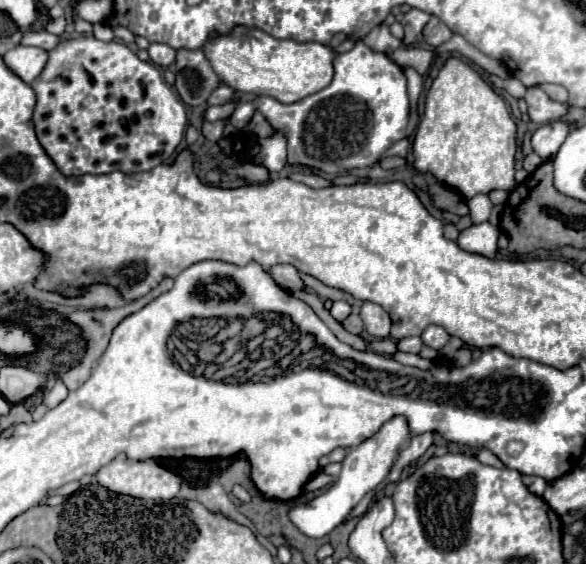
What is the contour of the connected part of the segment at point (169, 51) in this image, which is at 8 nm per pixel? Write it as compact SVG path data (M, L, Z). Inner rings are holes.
M151 43L148 48L150 59L160 67L169 67L176 59L176 50L163 43Z

